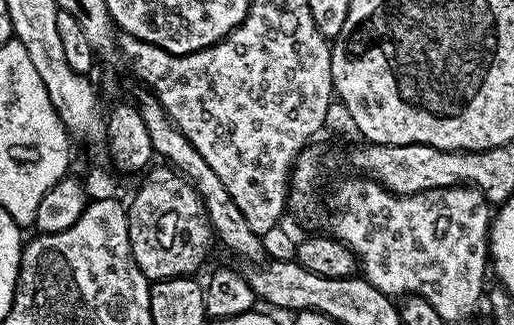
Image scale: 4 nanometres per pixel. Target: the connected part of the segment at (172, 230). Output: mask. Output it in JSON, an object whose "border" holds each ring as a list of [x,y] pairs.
{"border":[[[154,165],[145,176],[145,183],[138,188],[133,203],[130,201],[127,206],[135,264],[153,282],[196,275],[209,254],[208,246],[215,242],[201,197],[191,183],[168,165]]]}

